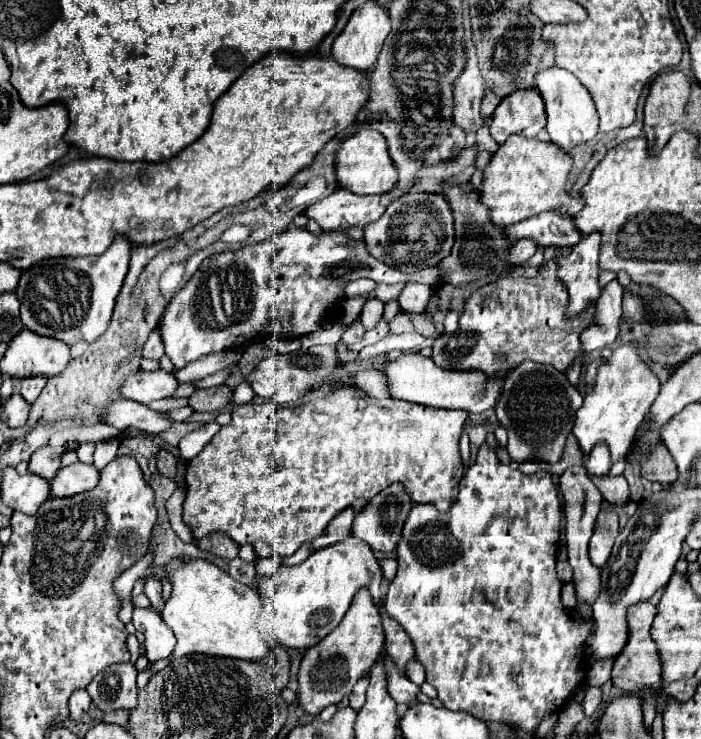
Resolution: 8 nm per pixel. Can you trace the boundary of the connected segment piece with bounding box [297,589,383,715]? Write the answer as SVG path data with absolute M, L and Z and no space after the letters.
M367 589L355 595L351 609L345 613L337 629L327 635L319 645L307 649L299 667L299 695L297 705L309 713L319 715L327 705L337 705L353 691L353 685L371 671L383 655L383 631L379 629L379 611L371 605Z

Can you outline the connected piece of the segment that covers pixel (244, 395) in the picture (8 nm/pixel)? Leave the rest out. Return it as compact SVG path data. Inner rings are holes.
M239 383L235 389L233 389L233 395L229 399L229 405L239 405L239 403L249 403L253 399L253 391L247 383Z

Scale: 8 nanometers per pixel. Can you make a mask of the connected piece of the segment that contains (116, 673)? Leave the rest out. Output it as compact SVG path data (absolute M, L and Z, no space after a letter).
M131 663L109 665L99 673L89 685L87 693L91 695L97 709L103 713L117 709L135 709L137 707L137 671Z

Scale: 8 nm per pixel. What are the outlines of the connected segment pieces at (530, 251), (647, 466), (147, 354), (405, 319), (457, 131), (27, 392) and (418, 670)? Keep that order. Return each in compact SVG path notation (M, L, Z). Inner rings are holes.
M521 239L515 245L511 245L511 251L507 255L507 261L511 265L525 265L535 255L535 251L537 251L537 245L533 241Z
M665 445L651 447L647 463L641 465L641 477L649 479L649 481L659 481L659 483L665 483L665 485L673 483L679 477L675 461L671 459Z
M155 329L149 339L145 341L143 345L143 353L141 353L145 359L155 359L159 361L161 355L163 355L163 343L161 343L161 337L159 337L159 329Z
M399 313L397 317L393 317L393 319L389 321L389 331L391 331L391 333L405 333L405 331L413 331L411 315Z
M451 125L451 127L449 127L449 133L451 133L451 137L455 139L453 153L459 153L459 151L463 149L463 145L465 145L465 131L463 131L459 125Z
M27 377L27 381L15 381L15 387L25 401L33 403L41 395L45 383L47 383L45 377Z
M411 661L411 663L407 663L407 667L405 667L405 675L415 683L415 685L421 685L423 681L425 681L425 675L423 675L423 667L419 667L419 661Z

